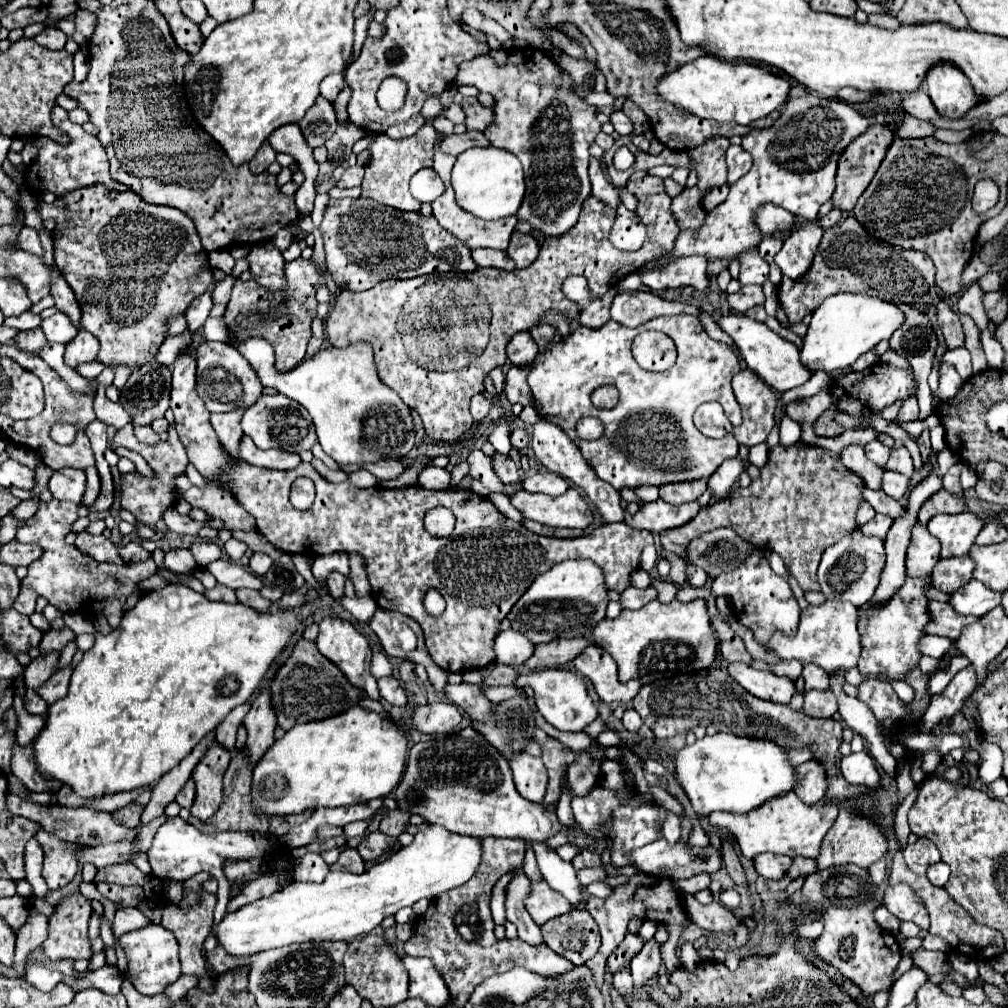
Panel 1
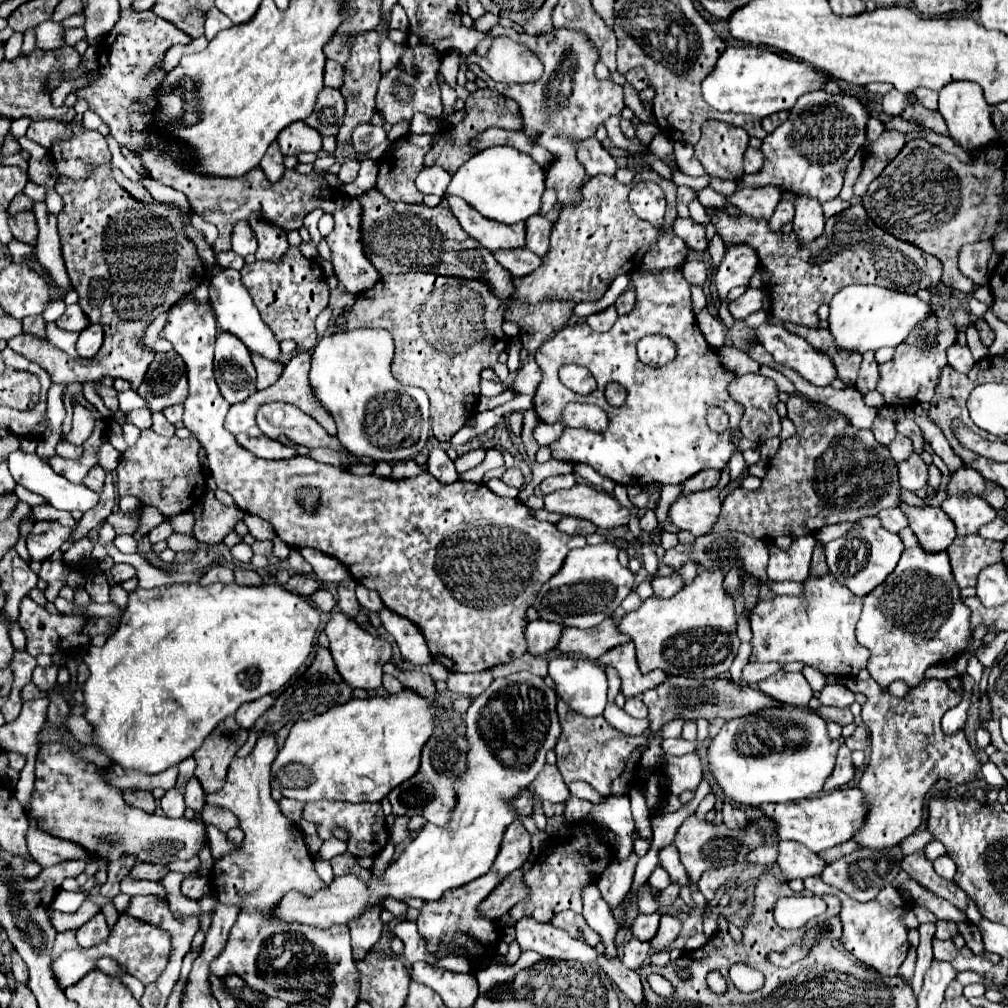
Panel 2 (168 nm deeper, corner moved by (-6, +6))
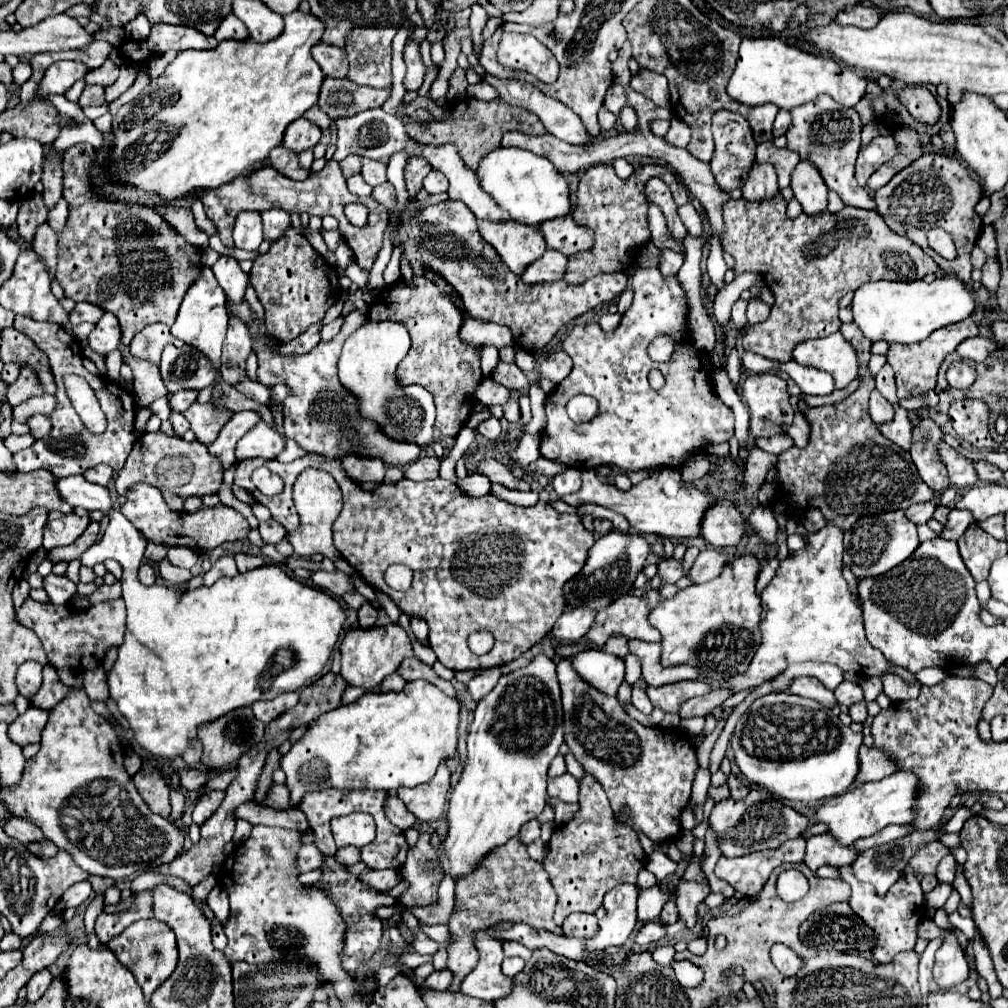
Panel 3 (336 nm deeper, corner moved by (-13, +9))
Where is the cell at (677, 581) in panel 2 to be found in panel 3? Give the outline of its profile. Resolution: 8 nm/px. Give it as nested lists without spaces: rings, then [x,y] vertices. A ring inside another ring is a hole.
[[[701,551],[699,557],[695,559],[693,567],[685,573],[687,579],[691,579],[693,583],[705,583],[711,581],[713,577],[717,577],[721,573],[723,563],[727,561],[727,557],[723,553],[715,553],[715,551]]]

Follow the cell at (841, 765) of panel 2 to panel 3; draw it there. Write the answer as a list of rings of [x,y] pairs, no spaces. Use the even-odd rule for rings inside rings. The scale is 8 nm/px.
[[[861,745],[861,749],[859,749],[859,773],[855,777],[855,785],[867,783],[867,781],[879,781],[895,771],[897,771],[897,767],[889,755],[883,755],[875,747]]]

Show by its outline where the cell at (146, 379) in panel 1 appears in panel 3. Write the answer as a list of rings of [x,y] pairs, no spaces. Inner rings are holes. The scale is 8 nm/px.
[[[167,345],[161,357],[161,379],[169,391],[169,395],[181,389],[201,391],[215,381],[215,371],[211,371],[211,363],[207,357],[199,355],[193,347],[175,347]]]

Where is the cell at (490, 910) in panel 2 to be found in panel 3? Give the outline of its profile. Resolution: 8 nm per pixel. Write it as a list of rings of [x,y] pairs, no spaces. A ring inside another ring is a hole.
[[[517,837],[503,847],[495,847],[495,851],[491,851],[491,857],[485,859],[483,867],[479,867],[475,875],[469,875],[469,879],[457,879],[455,895],[455,909],[447,925],[453,937],[453,943],[447,947],[447,969],[451,969],[455,975],[449,987],[451,991],[459,987],[459,979],[463,979],[463,975],[467,975],[467,971],[471,971],[471,967],[475,967],[475,963],[479,961],[479,953],[473,945],[473,933],[477,929],[491,927],[497,921],[525,921],[537,929],[561,933],[561,927],[553,923],[557,895],[547,879],[547,873],[543,871],[541,863],[533,861],[527,855],[527,847],[519,843]]]

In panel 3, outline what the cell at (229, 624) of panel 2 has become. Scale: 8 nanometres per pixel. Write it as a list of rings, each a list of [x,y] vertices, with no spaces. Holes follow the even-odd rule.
[[[71,475],[71,477],[61,477],[55,481],[55,487],[61,495],[61,499],[71,505],[72,508],[82,507],[87,511],[101,511],[103,515],[109,517],[109,525],[105,529],[102,538],[93,543],[81,557],[81,565],[87,567],[93,567],[97,563],[103,563],[105,559],[115,559],[123,565],[123,577],[121,577],[121,583],[123,583],[123,599],[127,603],[127,631],[125,631],[125,641],[123,645],[119,645],[119,655],[117,655],[117,661],[113,663],[111,671],[107,673],[107,685],[109,685],[109,693],[111,693],[111,699],[115,701],[117,709],[121,711],[121,715],[127,719],[129,727],[133,729],[135,733],[135,743],[147,753],[147,755],[153,755],[155,759],[175,759],[175,757],[181,757],[187,747],[197,739],[197,729],[199,725],[205,725],[209,721],[215,721],[219,719],[219,715],[225,715],[227,711],[233,711],[233,709],[239,709],[239,707],[247,707],[259,699],[275,699],[279,693],[285,693],[285,691],[297,691],[301,687],[307,687],[311,681],[315,681],[315,677],[323,671],[327,659],[331,657],[331,651],[345,627],[345,611],[343,607],[339,605],[339,601],[335,601],[333,597],[325,595],[323,591],[315,589],[315,587],[309,587],[309,585],[303,585],[295,579],[291,579],[283,569],[279,569],[279,565],[275,563],[265,563],[263,567],[255,569],[255,571],[249,571],[249,573],[239,573],[235,577],[223,577],[219,579],[215,585],[207,587],[207,585],[201,585],[197,589],[191,589],[191,591],[177,591],[175,587],[167,587],[167,585],[141,585],[137,581],[137,567],[139,563],[144,559],[145,545],[147,545],[147,539],[121,515],[121,511],[117,511],[113,507],[113,501],[111,501],[111,493],[107,487],[101,487],[101,485],[95,485],[95,483],[89,483],[83,475]]]

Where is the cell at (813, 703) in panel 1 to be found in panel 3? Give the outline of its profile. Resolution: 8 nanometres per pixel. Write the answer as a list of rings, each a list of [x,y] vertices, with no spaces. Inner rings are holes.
[[[851,681],[839,683],[839,687],[833,693],[835,693],[835,699],[841,707],[849,707],[853,703],[863,701],[863,689],[857,683],[851,683]]]

